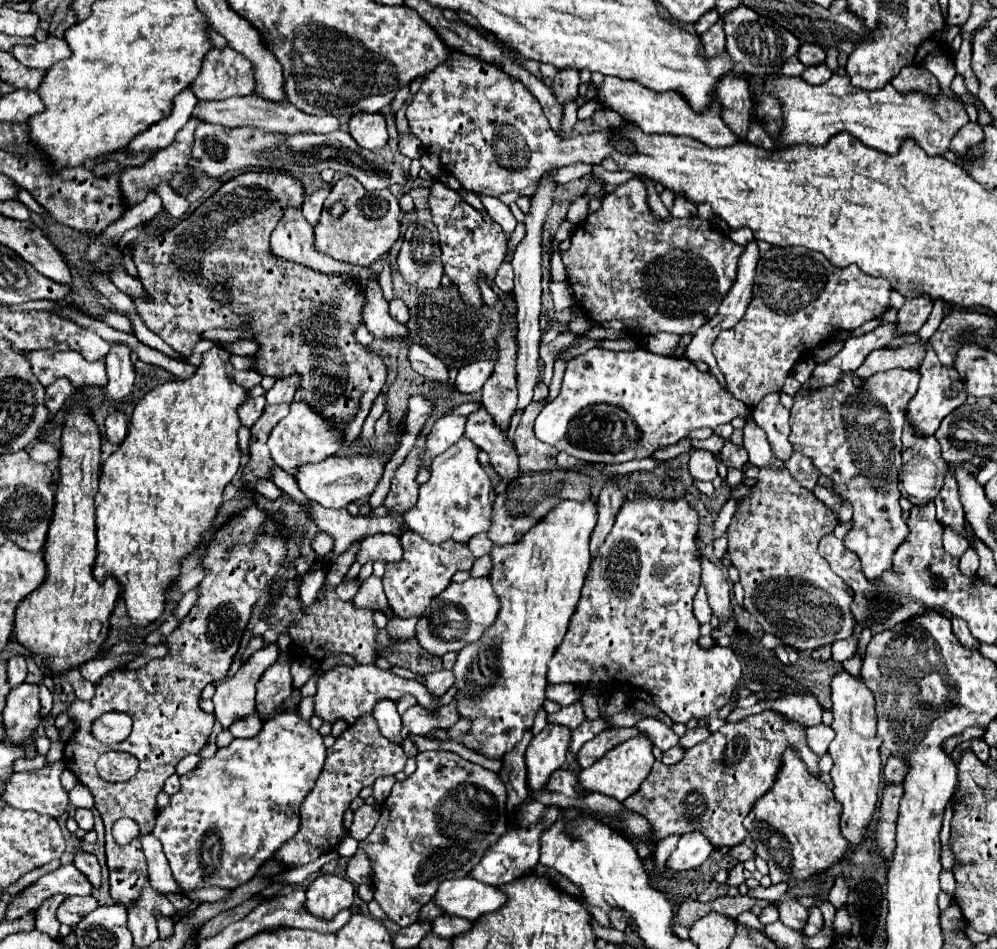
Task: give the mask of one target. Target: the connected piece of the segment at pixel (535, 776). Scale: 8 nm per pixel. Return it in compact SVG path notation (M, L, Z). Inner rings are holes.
M546 726L532 738L524 754L528 788L534 792L546 788L550 774L566 762L568 742L570 730L566 726Z

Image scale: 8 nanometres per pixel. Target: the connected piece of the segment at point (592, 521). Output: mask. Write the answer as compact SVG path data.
M596 500L590 502L560 502L560 506L554 506L550 514L546 514L544 520L540 520L528 534L524 536L524 542L518 542L516 546L494 546L492 556L492 572L490 582L494 588L494 594L500 600L500 610L496 616L496 622L482 634L480 640L464 646L458 656L456 664L452 668L454 672L454 686L456 694L454 700L458 704L458 716L468 718L472 722L470 730L462 736L462 744L486 758L500 760L506 752L514 748L524 736L528 728L534 724L536 712L542 708L542 702L546 700L546 672L548 672L548 660L554 656L556 648L560 646L570 616L576 610L576 604L580 600L580 590L584 584L586 570L590 566L590 534L596 526Z

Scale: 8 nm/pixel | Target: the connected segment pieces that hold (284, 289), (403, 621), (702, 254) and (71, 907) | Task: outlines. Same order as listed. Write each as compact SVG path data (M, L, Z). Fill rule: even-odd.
M248 170L234 176L174 228L136 242L132 260L138 268L138 278L146 294L132 300L142 322L166 344L170 344L180 354L180 360L188 360L192 356L194 344L202 338L204 330L230 328L252 332L254 342L258 344L258 352L252 356L252 370L266 376L266 362L278 362L276 372L282 374L278 378L298 374L302 382L294 400L308 402L332 422L344 422L344 448L348 448L360 436L372 402L386 382L386 364L376 352L362 346L354 338L354 330L362 324L362 308L366 304L366 292L360 282L352 282L352 278L346 276L340 278L336 274L322 274L272 254L272 230L286 208L302 202L302 184L288 174L272 170Z
M392 618L386 626L388 630L388 636L390 638L400 638L400 640L408 640L408 638L414 638L414 628L416 628L416 622L418 618Z
M640 178L620 184L616 192L604 196L600 210L592 212L572 232L572 246L564 252L562 262L568 270L568 280L574 290L576 304L596 322L620 320L628 336L644 340L646 336L668 332L688 334L696 332L712 314L716 314L724 294L736 280L736 266L742 246L718 232L710 222L694 218L666 218L658 220L646 204L646 186Z
M70 896L62 902L62 906L56 912L56 918L60 924L76 926L86 914L90 914L94 908L98 908L98 900L94 896Z

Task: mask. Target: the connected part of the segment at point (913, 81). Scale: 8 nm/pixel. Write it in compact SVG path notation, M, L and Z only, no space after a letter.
M908 66L908 68L900 70L900 74L896 78L892 78L892 86L898 92L920 90L926 94L940 94L938 80L924 66Z

